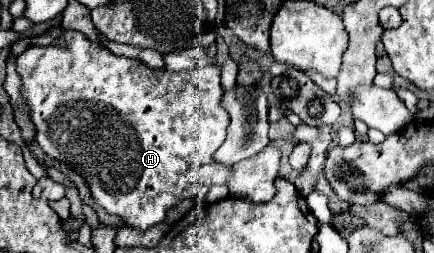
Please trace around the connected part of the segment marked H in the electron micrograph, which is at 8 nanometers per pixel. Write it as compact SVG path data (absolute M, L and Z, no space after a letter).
M64 29L62 35L52 41L50 45L40 45L40 47L30 47L24 53L18 55L16 59L16 73L22 79L22 99L28 107L28 119L36 129L34 135L34 143L52 159L52 161L60 161L64 165L68 165L70 169L76 169L78 175L84 177L86 185L92 187L92 199L96 205L100 205L104 211L118 215L120 219L124 219L130 227L146 231L148 227L162 223L166 219L166 211L176 207L178 201L182 199L198 199L204 197L204 193L208 191L210 185L228 185L230 175L232 175L232 167L214 161L214 153L216 149L222 145L226 129L228 129L228 113L222 107L222 89L220 89L220 69L216 65L188 73L188 75L180 75L180 73L172 73L168 69L154 69L148 67L142 59L130 59L130 57L118 57L114 55L110 49L92 43L84 33L80 31L70 31Z

